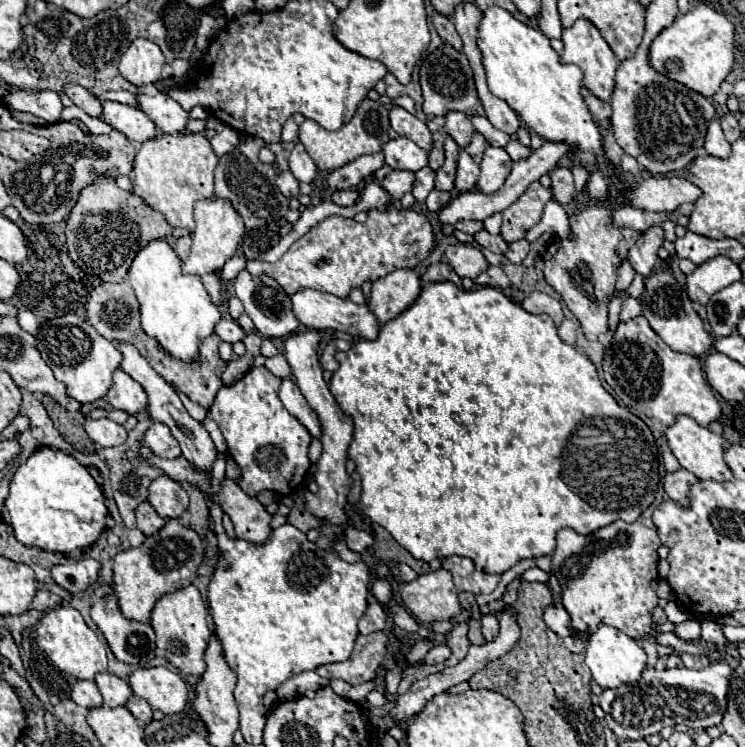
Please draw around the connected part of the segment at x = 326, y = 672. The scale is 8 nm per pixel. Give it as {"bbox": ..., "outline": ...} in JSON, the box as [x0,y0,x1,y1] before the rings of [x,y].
{"bbox":[316,632,388,684],"outline":[[[372,632],[368,636],[358,636],[354,652],[344,662],[324,664],[316,672],[322,678],[342,678],[348,684],[364,684],[376,678],[388,650],[388,636],[384,632]]]}

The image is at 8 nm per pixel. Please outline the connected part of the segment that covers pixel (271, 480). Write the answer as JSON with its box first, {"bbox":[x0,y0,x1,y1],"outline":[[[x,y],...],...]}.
{"bbox":[208,366,312,496],"outline":[[[254,366],[238,382],[220,386],[208,410],[208,416],[218,424],[228,442],[228,454],[242,470],[238,486],[252,496],[262,490],[272,490],[280,496],[296,492],[304,484],[310,466],[308,446],[312,436],[306,426],[282,406],[278,398],[280,384],[282,378],[274,376],[266,366]]]}

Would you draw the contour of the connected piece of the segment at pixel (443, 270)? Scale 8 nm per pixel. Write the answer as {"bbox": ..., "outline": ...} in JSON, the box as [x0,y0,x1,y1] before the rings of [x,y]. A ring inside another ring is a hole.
{"bbox":[422,262,462,288],"outline":[[[440,262],[440,264],[432,264],[428,266],[428,270],[422,274],[422,280],[424,282],[454,282],[458,288],[462,288],[462,280],[460,276],[452,270],[452,266],[448,266],[446,262]]]}

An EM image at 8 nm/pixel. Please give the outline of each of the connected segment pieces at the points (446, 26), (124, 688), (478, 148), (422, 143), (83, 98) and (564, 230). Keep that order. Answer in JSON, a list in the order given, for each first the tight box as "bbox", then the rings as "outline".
[{"bbox":[432,14,462,50],"outline":[[[434,14],[432,22],[434,22],[440,38],[442,38],[446,44],[454,46],[456,50],[462,50],[462,40],[460,40],[460,36],[458,36],[458,32],[456,32],[456,28],[454,28],[454,22],[452,22],[450,18],[444,18],[442,14]]]},{"bbox":[94,674,132,708],"outline":[[[98,674],[94,678],[96,686],[100,688],[102,696],[104,696],[104,706],[108,708],[116,708],[116,706],[126,706],[128,698],[132,696],[132,688],[128,686],[126,680],[114,676],[114,674]]]},{"bbox":[464,132,490,164],"outline":[[[476,132],[476,134],[472,136],[472,142],[470,142],[464,150],[472,156],[472,160],[474,160],[476,164],[480,164],[480,162],[482,162],[482,154],[484,154],[484,150],[486,150],[488,146],[490,146],[488,140],[486,140],[482,134]]]},{"bbox":[390,106,432,150],"outline":[[[394,106],[394,108],[390,110],[390,124],[392,124],[392,128],[394,128],[400,136],[410,138],[410,140],[416,142],[420,148],[424,148],[424,150],[430,150],[430,148],[432,148],[432,134],[430,134],[426,122],[418,120],[414,114],[406,112],[404,108]]]},{"bbox":[64,84,102,118],"outline":[[[66,84],[66,86],[64,86],[64,94],[66,94],[78,108],[82,108],[86,114],[100,118],[100,114],[102,114],[102,104],[100,104],[86,88],[82,88],[80,84]]]},{"bbox":[526,200,574,242],"outline":[[[550,200],[546,206],[544,206],[544,212],[542,212],[542,218],[540,222],[528,230],[526,234],[526,240],[528,242],[534,242],[540,234],[552,234],[552,236],[558,236],[558,238],[570,238],[574,240],[574,232],[570,230],[570,224],[568,224],[568,216],[564,212],[564,208],[556,202],[556,200]]]}]

